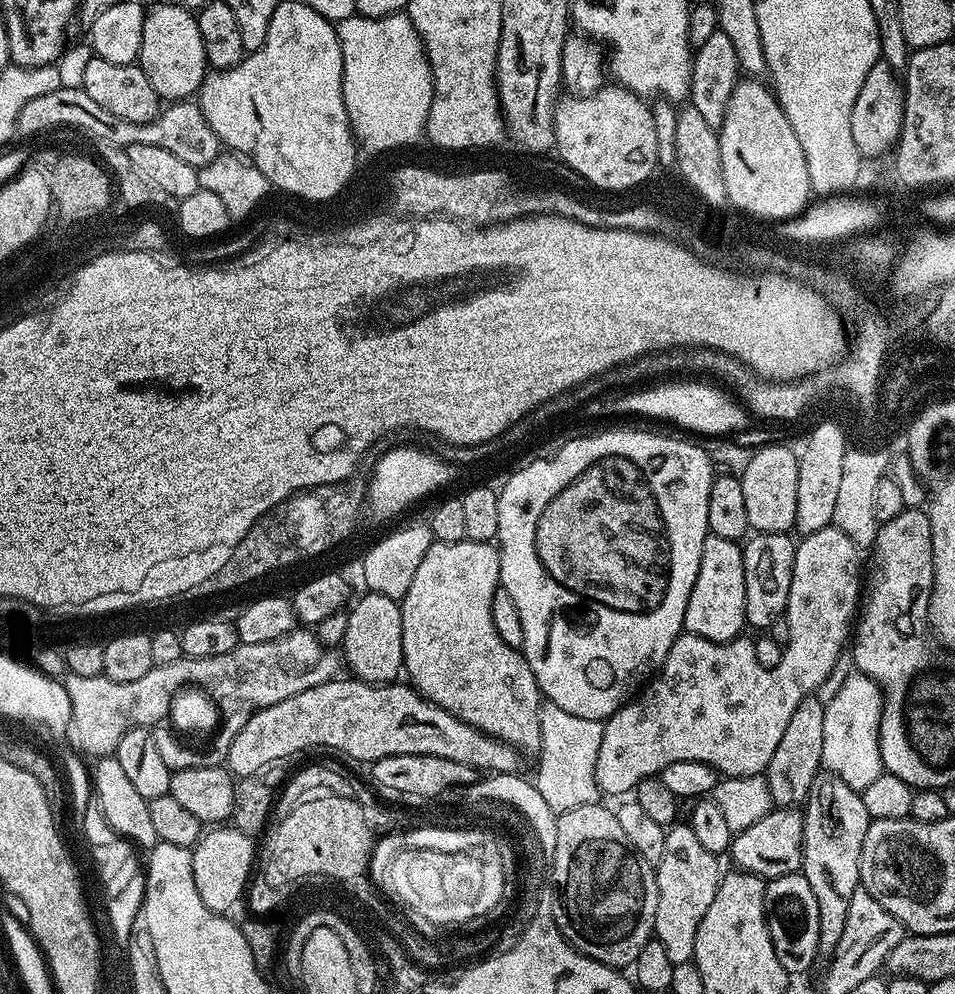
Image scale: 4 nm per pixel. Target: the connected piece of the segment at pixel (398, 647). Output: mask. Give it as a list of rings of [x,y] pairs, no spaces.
[[[365,591],[364,597],[353,603],[347,609],[348,621],[346,632],[342,643],[342,660],[349,668],[351,675],[357,680],[365,680],[367,684],[386,684],[397,679],[401,675],[404,666],[404,655],[402,654],[402,614],[400,605],[395,600],[386,598],[386,594]]]

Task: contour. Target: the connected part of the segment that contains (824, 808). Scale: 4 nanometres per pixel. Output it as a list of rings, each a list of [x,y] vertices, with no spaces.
[[[822,770],[816,775],[814,782],[810,782],[808,798],[802,811],[804,829],[800,867],[818,902],[820,956],[831,958],[838,938],[842,938],[842,930],[846,927],[850,898],[854,898],[854,890],[860,887],[862,842],[866,842],[870,817],[863,795],[846,786],[846,782],[838,778],[838,774],[827,770]]]

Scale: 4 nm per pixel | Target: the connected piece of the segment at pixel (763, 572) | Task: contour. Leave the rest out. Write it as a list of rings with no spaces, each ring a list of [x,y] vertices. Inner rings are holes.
[[[758,532],[749,535],[743,541],[742,547],[744,550],[744,581],[746,582],[746,624],[749,629],[760,628],[756,630],[767,630],[772,623],[782,619],[786,616],[788,611],[788,599],[792,596],[792,571],[796,568],[796,544],[792,541],[793,537],[787,532]]]

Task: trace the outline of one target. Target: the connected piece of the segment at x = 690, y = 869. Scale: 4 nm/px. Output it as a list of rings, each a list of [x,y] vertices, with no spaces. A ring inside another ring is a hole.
[[[677,822],[664,833],[662,858],[655,865],[658,882],[658,910],[654,910],[654,938],[662,942],[672,964],[687,964],[694,954],[694,934],[698,934],[698,922],[706,910],[710,910],[710,902],[714,902],[714,894],[718,894],[718,886],[722,875],[722,867],[717,853],[706,850],[698,842],[691,823]]]

